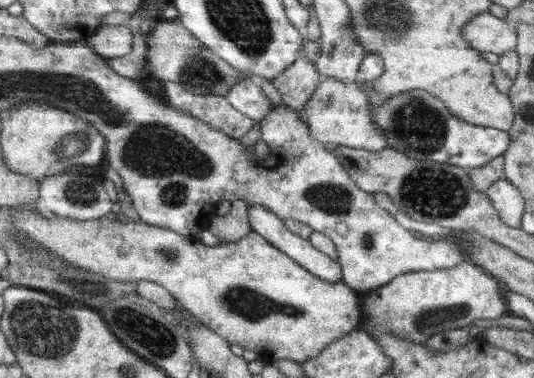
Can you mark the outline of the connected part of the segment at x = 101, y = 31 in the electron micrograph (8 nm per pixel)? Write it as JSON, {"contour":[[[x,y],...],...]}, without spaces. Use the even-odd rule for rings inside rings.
{"contour":[[[99,24],[97,30],[86,36],[88,46],[101,57],[124,57],[133,50],[133,34],[129,26]]]}

